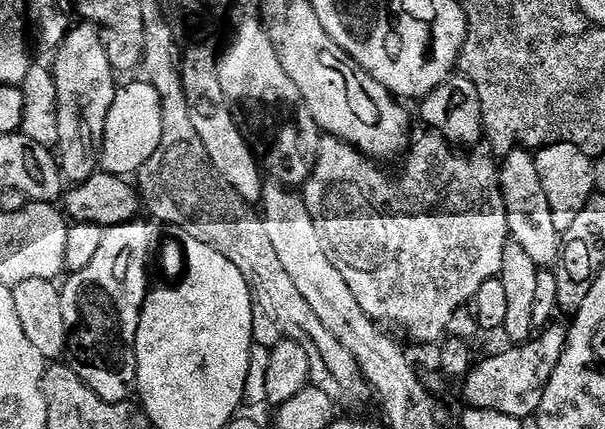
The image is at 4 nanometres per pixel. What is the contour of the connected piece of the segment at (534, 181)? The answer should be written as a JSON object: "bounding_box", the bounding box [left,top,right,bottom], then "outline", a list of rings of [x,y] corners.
{"bounding_box":[499,150,561,270],"outline":[[[511,150],[501,160],[499,170],[499,185],[505,198],[505,214],[507,215],[507,230],[510,239],[541,270],[547,270],[558,261],[561,247],[561,233],[553,224],[553,211],[549,206],[545,190],[542,188],[541,177],[538,174],[535,156],[527,150]]]}

